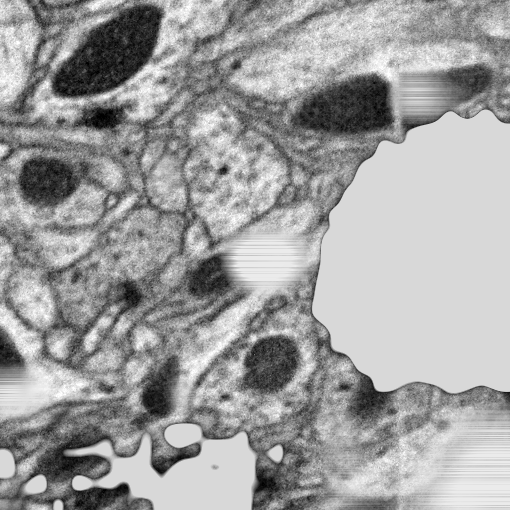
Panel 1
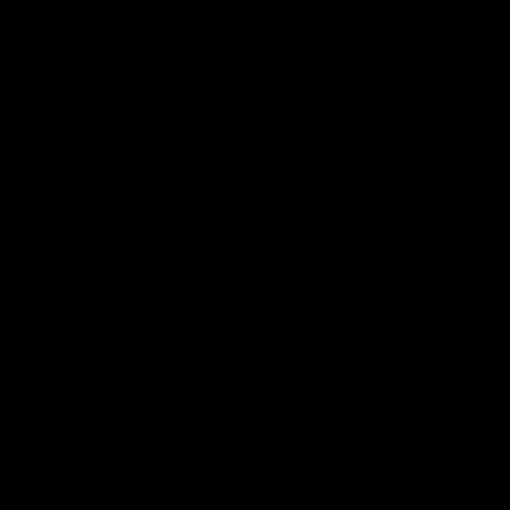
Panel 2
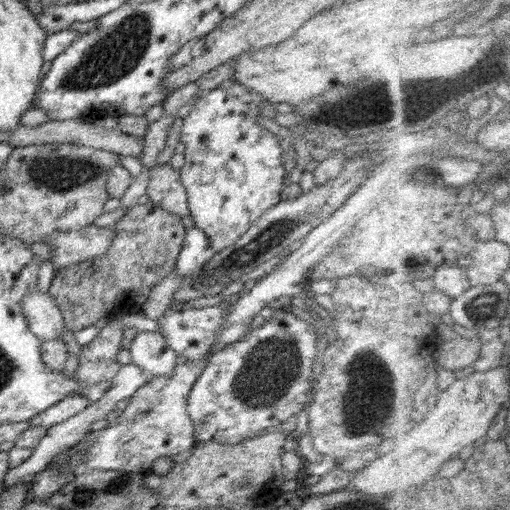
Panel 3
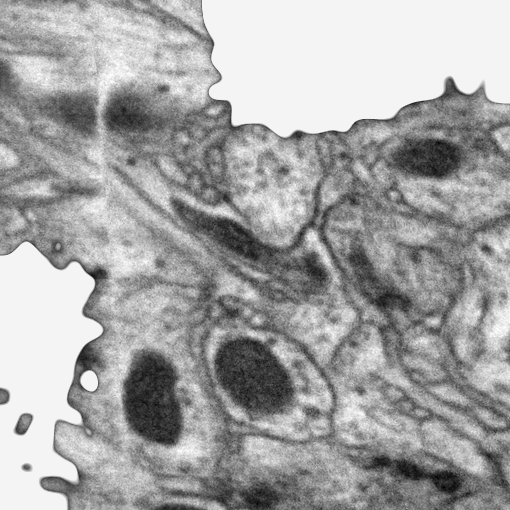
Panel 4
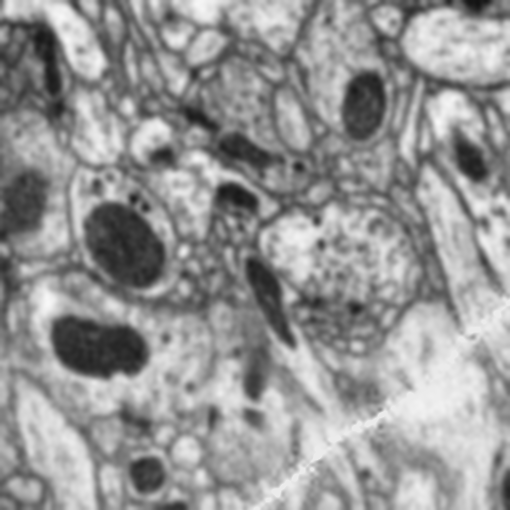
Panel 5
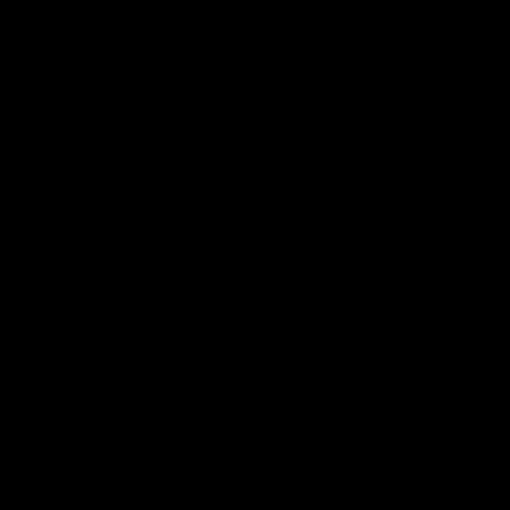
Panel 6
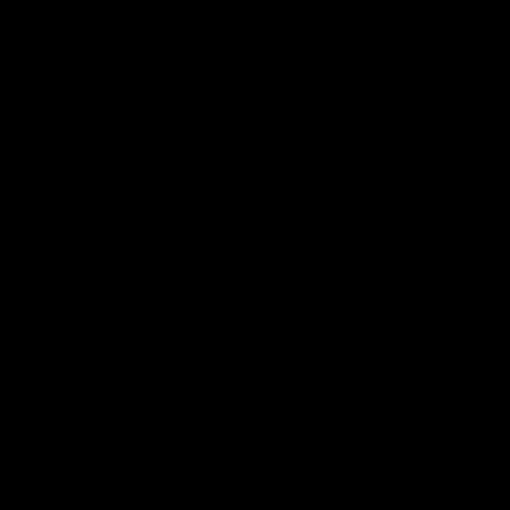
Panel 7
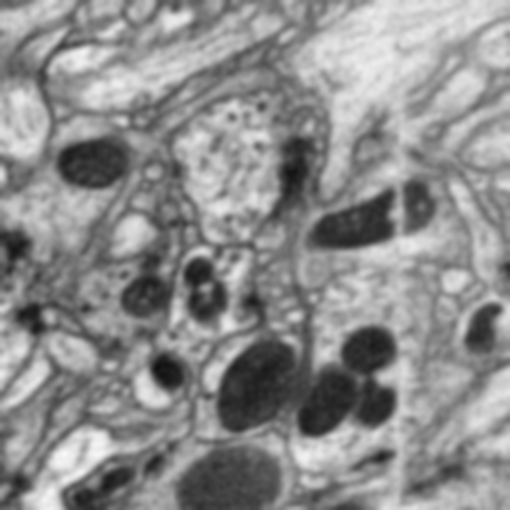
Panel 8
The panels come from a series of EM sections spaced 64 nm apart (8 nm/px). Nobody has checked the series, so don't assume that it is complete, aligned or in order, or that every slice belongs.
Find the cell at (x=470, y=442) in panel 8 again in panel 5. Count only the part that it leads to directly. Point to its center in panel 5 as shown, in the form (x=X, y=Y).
(x=26, y=492)

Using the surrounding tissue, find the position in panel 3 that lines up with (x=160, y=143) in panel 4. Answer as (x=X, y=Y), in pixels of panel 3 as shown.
(x=340, y=136)

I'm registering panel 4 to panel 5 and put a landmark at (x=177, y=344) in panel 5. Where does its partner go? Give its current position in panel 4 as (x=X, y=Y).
(x=163, y=316)

